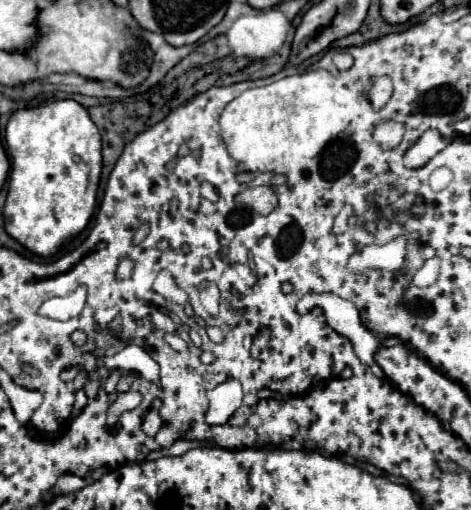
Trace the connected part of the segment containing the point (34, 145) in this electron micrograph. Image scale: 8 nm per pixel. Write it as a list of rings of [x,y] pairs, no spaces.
[[[48,98],[38,108],[22,108],[10,114],[4,140],[12,158],[8,178],[8,198],[4,204],[6,232],[38,256],[52,256],[66,240],[80,234],[96,206],[96,192],[102,170],[100,132],[88,110],[72,98]]]

